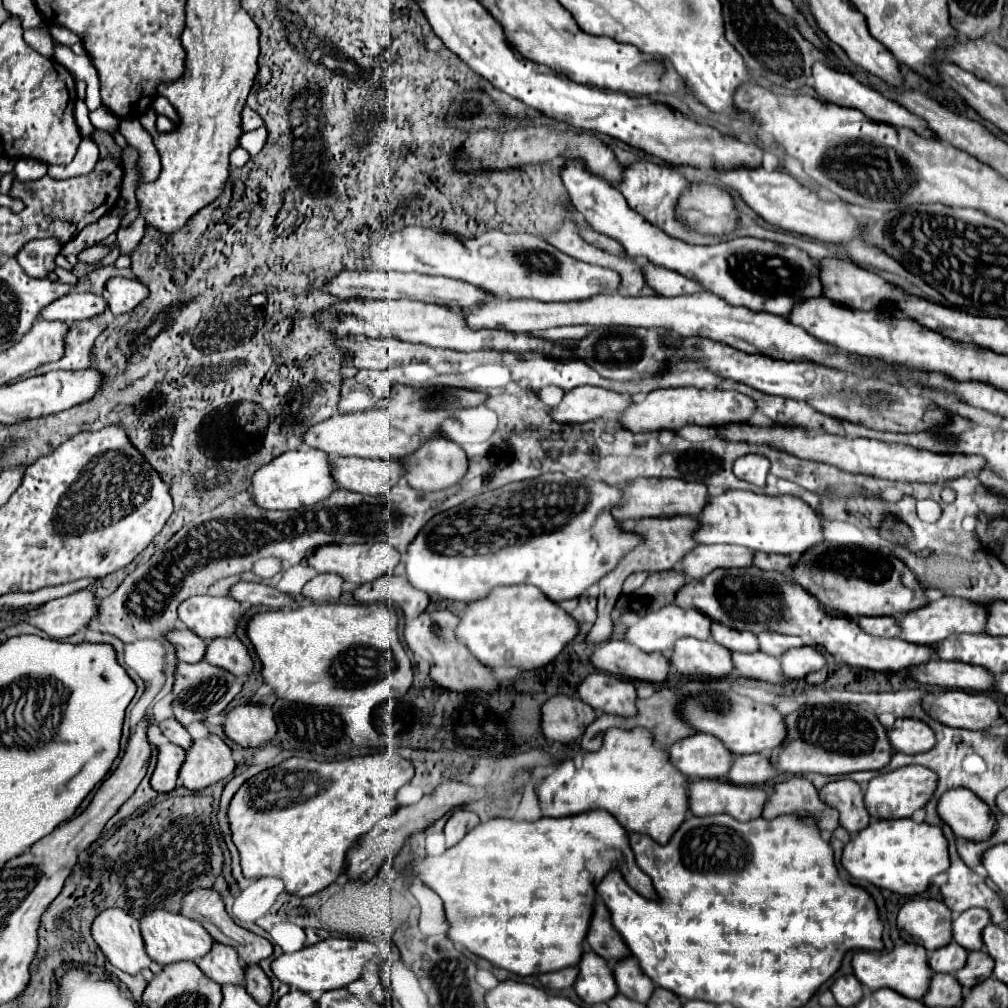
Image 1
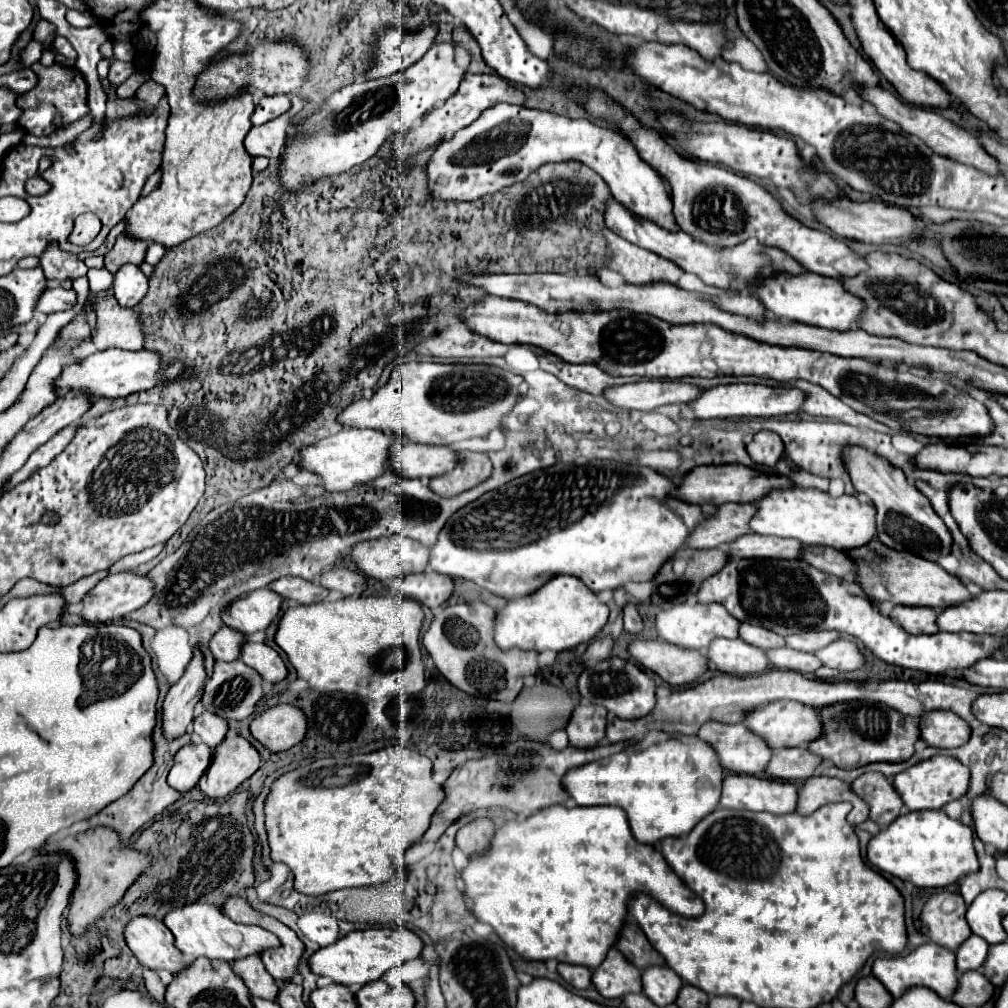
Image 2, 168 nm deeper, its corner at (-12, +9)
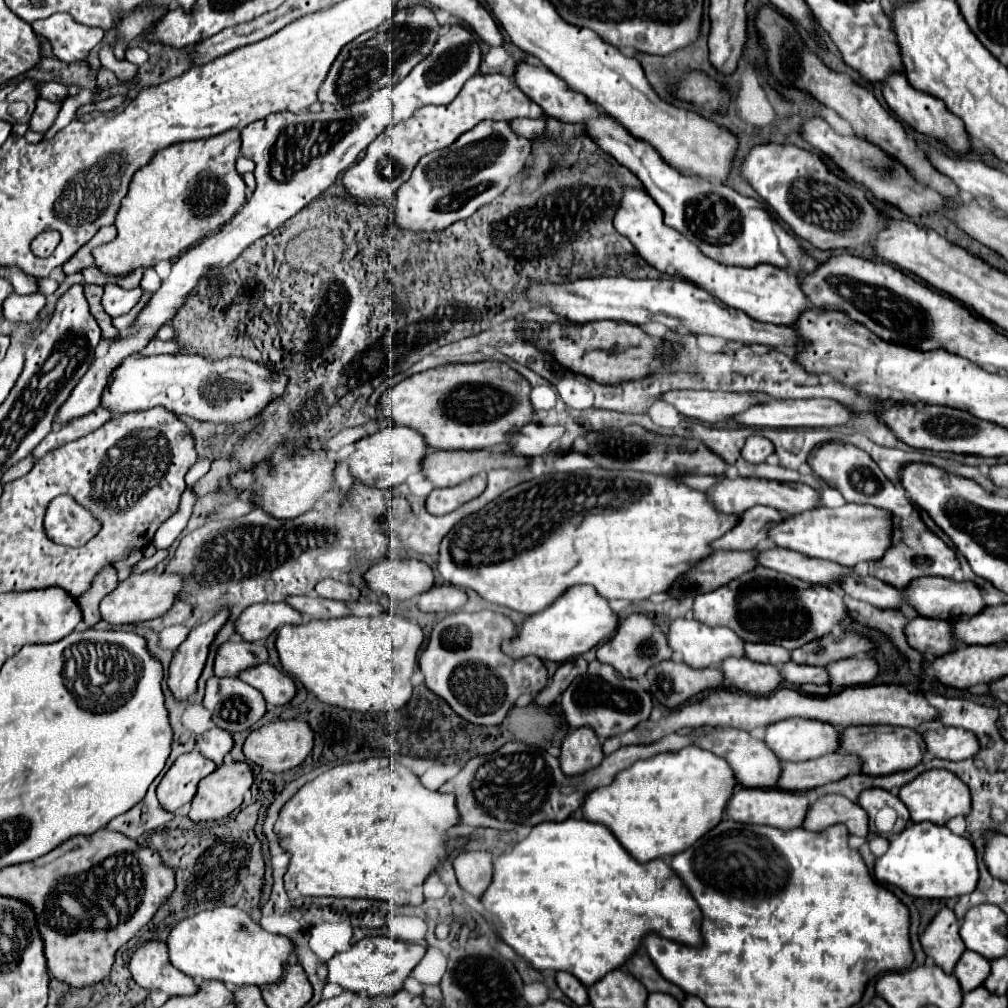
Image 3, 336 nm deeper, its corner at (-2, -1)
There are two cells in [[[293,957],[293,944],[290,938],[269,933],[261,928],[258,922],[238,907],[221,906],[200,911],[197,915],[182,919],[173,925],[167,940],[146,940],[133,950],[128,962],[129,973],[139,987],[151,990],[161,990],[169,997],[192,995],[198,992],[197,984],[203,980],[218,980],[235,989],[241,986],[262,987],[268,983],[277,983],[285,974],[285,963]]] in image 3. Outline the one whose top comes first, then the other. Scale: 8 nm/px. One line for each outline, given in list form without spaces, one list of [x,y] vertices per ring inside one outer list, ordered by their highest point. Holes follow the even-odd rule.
[[[232,906],[215,907],[182,919],[171,927],[165,943],[174,968],[197,983],[216,979],[232,989],[279,982],[285,974],[285,963],[293,957],[290,938],[265,931],[245,911]]]
[[[146,940],[133,950],[127,965],[139,987],[161,990],[169,997],[198,992],[197,982],[170,963],[167,945],[161,940]]]

